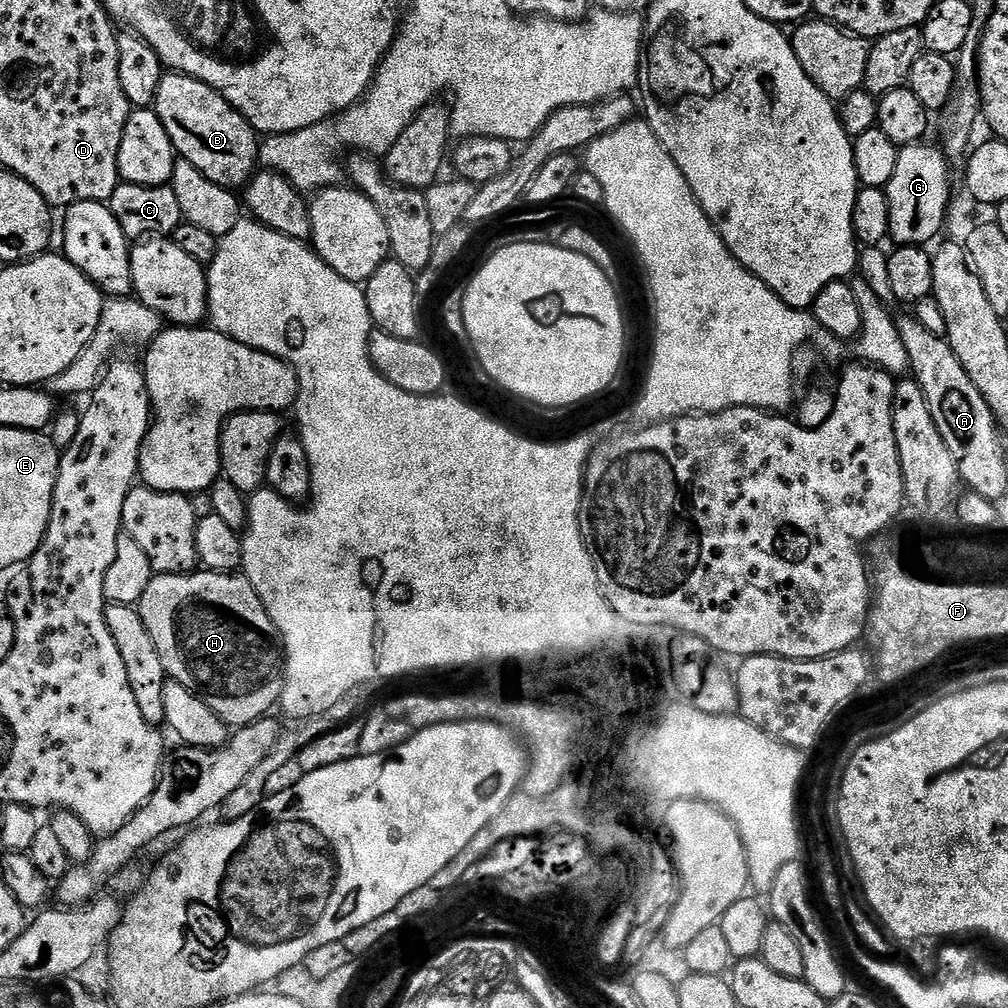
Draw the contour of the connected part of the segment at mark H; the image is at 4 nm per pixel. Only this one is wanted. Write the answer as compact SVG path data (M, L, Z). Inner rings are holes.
M207 570L182 576L156 574L150 586L146 586L146 594L142 594L138 607L169 677L195 692L224 724L242 729L265 719L271 713L268 711L279 705L286 675L284 645L270 614L266 614L266 606L262 606L254 586L250 586L243 574Z

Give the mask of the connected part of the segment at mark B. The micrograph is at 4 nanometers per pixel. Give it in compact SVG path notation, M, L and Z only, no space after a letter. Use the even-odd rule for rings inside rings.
M169 71L158 86L154 111L162 126L166 126L179 159L189 160L210 182L240 190L252 179L260 159L258 133L238 109L206 82Z

